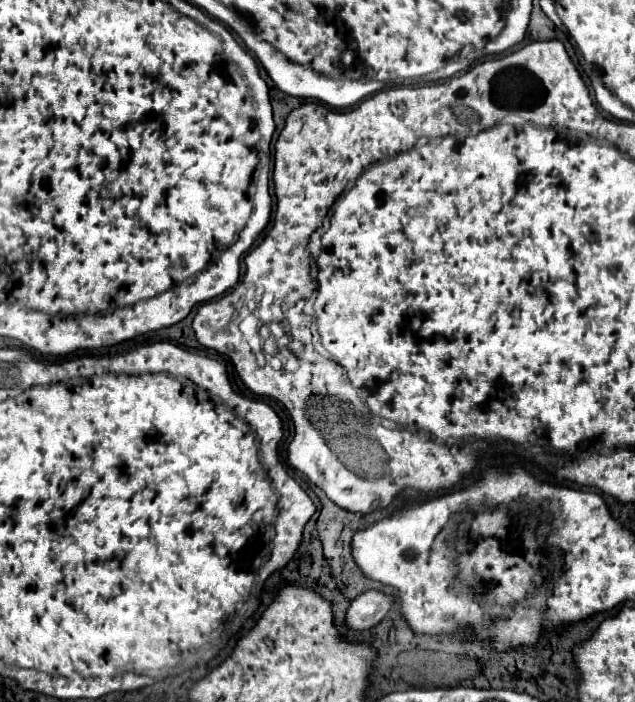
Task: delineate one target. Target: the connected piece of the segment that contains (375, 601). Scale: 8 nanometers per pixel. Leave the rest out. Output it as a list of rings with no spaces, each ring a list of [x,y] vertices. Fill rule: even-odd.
[[[366,590],[352,600],[346,614],[346,624],[352,630],[368,630],[388,614],[394,600],[396,598],[392,594],[384,594],[382,590]]]

